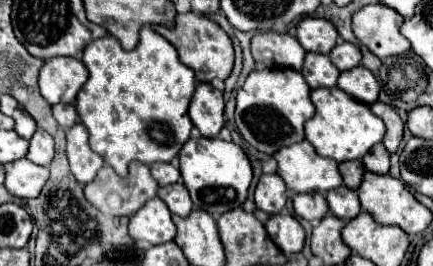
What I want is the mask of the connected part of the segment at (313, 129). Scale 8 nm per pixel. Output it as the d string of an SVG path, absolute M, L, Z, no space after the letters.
M319 88L311 92L311 100L317 108L315 116L305 124L305 138L315 146L321 156L333 158L335 162L357 160L363 158L377 142L383 140L387 132L381 118L371 114L371 108L359 100L353 100L343 90L335 88Z

